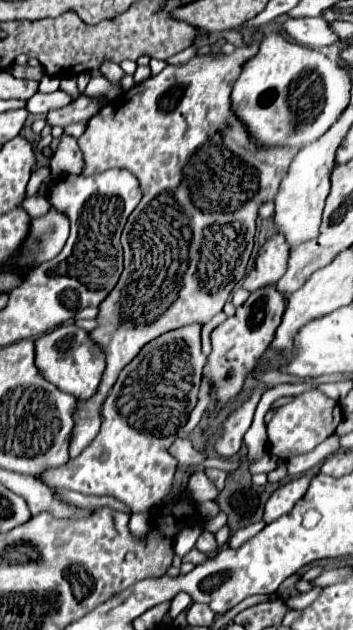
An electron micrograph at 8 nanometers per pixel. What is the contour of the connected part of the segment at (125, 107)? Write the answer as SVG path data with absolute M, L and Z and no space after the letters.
M254 31L249 45L237 47L228 57L196 57L184 67L166 67L162 73L134 85L130 91L124 91L114 101L104 105L78 137L78 147L84 155L82 173L94 175L112 167L126 167L140 181L142 201L132 211L122 233L124 271L114 291L110 291L110 295L102 301L102 307L98 307L98 327L90 331L92 341L100 345L106 355L106 369L102 383L98 385L98 395L94 395L94 399L86 399L86 403L78 403L74 411L76 425L70 435L70 459L78 457L98 435L100 407L120 371L138 355L138 351L166 331L194 321L208 323L222 311L232 289L244 279L246 265L254 249L258 207L276 195L278 185L296 155L294 149L286 147L266 151L256 149L248 141L242 123L238 123L236 115L230 111L230 91L240 75L242 63L245 58L256 55L262 37L262 33Z

